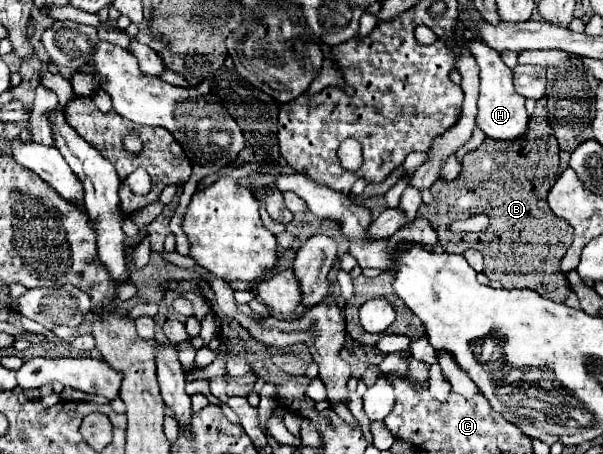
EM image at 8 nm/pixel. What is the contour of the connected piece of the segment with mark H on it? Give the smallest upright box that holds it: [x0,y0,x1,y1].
[469,41,529,139]

